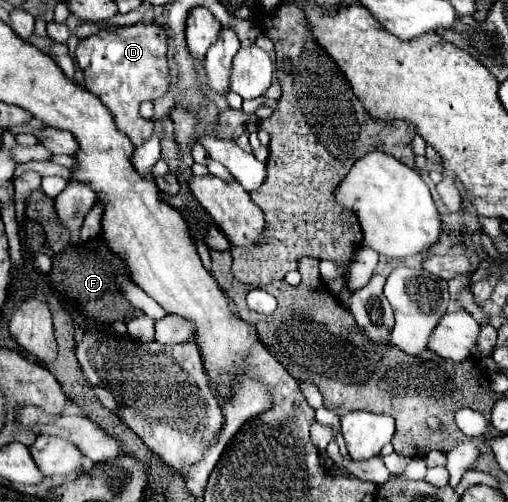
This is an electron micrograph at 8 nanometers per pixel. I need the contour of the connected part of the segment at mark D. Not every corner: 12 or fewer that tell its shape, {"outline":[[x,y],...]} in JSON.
{"outline":[[139,22],[81,40],[85,88],[135,146],[139,104],[169,88],[165,30]]}

